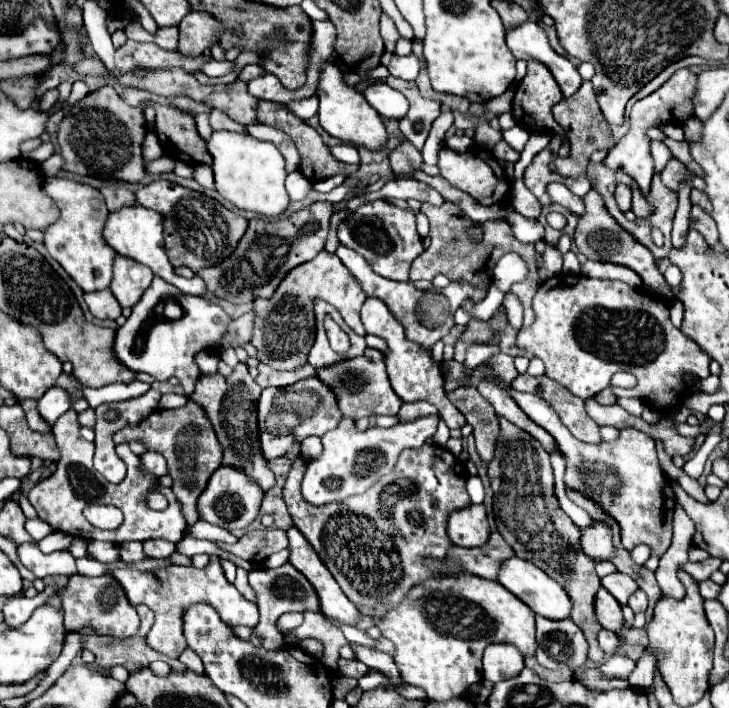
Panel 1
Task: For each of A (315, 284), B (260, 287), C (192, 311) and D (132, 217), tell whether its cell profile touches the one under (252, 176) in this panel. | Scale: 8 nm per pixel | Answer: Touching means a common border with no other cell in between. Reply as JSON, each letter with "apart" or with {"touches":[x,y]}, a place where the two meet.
{"A":"apart","B":{"touches":[267,217]},"C":"apart","D":"apart"}

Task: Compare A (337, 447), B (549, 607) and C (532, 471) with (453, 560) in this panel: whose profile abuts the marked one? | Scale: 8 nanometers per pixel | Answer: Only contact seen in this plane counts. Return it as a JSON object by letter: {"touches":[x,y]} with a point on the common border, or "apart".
{"A":"apart","B":{"touches":[501,565]},"C":{"touches":[507,543]}}

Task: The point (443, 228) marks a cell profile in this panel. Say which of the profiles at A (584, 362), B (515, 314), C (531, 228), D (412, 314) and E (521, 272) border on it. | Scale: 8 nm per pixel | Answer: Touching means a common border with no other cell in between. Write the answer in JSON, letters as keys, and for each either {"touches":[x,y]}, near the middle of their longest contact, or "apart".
{"A":{"touches":[532,307]},"B":{"touches":[521,303]},"C":{"touches":[514,234]},"D":{"touches":[468,282]},"E":{"touches":[523,260]}}

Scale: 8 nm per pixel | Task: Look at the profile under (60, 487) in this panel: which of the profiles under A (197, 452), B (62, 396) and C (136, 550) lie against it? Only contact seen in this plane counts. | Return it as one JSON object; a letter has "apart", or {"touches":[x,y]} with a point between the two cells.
{"A":{"touches":[180,505]},"B":{"touches":[61,415]},"C":{"touches":[130,540]}}

